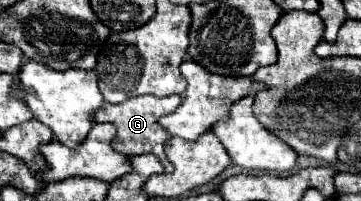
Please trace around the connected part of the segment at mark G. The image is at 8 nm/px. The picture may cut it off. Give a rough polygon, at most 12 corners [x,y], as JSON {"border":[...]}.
{"border":[[178,95],[104,103],[94,123],[112,123],[112,147],[128,157],[164,155],[168,133],[158,125],[178,107]]}

